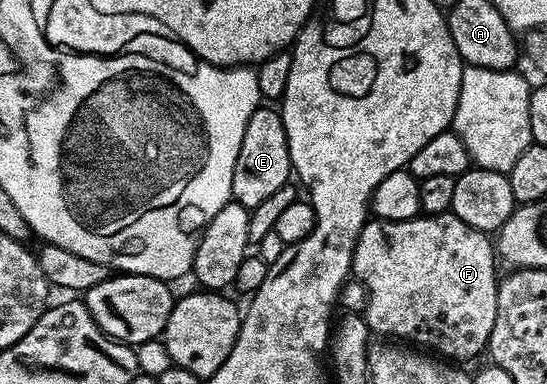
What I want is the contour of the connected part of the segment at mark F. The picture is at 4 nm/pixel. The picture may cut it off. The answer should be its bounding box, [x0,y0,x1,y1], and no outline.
[352,213,500,363]

